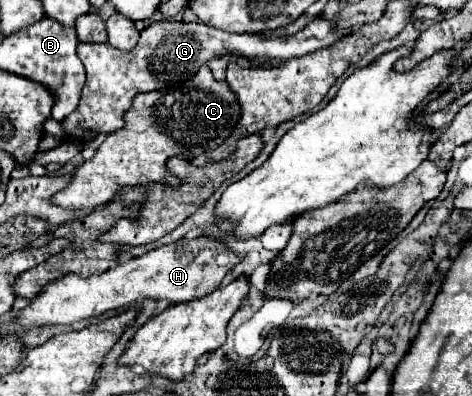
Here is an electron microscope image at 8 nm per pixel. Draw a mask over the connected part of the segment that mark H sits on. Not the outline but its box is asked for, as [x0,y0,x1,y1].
[17,236,241,328]

